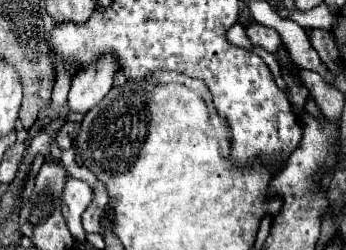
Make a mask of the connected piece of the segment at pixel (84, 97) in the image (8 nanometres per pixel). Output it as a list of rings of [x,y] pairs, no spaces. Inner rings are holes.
[[[102,56],[102,60],[94,60],[90,68],[82,68],[82,72],[72,80],[68,106],[76,112],[88,112],[110,92],[116,72],[118,60],[112,56]]]

